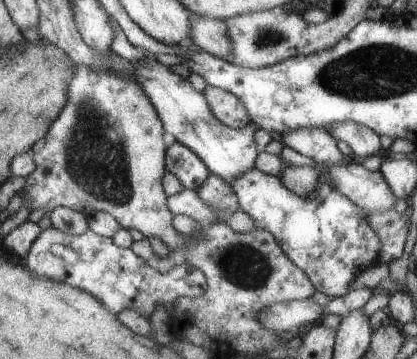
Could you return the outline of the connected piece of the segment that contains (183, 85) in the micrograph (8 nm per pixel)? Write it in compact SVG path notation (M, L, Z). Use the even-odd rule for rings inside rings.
M146 53L143 60L131 64L136 75L134 80L157 111L165 134L175 136L178 143L192 150L205 163L210 174L217 175L231 185L238 176L255 168L255 161L259 154L258 145L253 139L253 134L259 129L255 123L247 123L241 128L223 124L211 112L202 92L195 90L186 78L175 74L150 53Z

